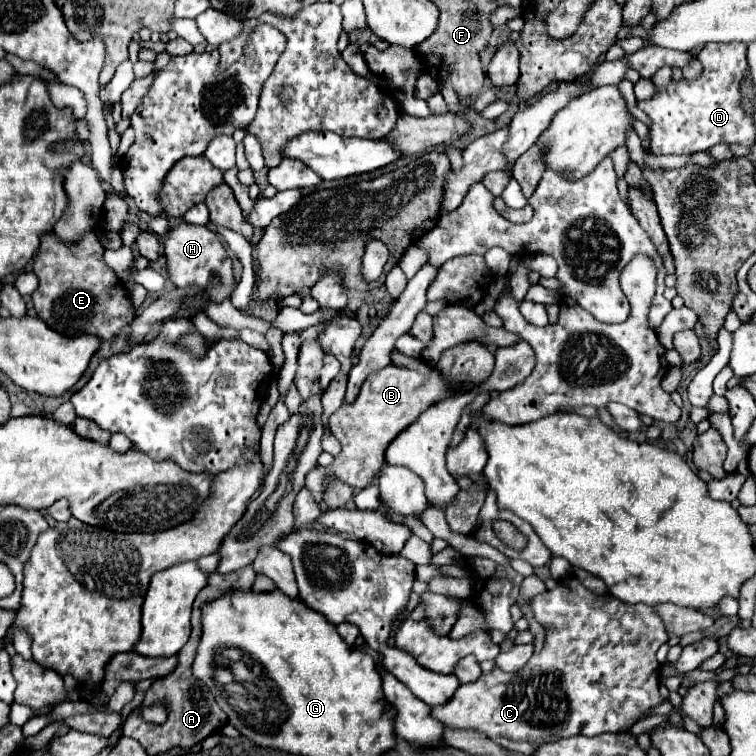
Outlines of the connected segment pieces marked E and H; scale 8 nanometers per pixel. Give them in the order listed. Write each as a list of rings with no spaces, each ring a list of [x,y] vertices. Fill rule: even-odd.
[[[52,232],[40,236],[40,248],[34,258],[34,272],[40,286],[32,294],[32,304],[50,328],[66,336],[94,334],[102,340],[110,340],[134,320],[136,312],[126,296],[124,284],[106,266],[102,254],[104,246],[92,232],[84,234],[76,244],[64,244]]]
[[[186,222],[172,226],[164,240],[164,258],[166,258],[168,278],[178,288],[198,286],[200,290],[208,292],[214,302],[230,298],[232,290],[236,288],[236,278],[232,274],[232,260],[226,254],[224,246],[220,244],[220,238],[206,226],[194,226]]]

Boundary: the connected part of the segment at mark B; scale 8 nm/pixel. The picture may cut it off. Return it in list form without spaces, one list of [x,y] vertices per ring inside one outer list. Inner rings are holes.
[[[388,364],[386,368],[370,374],[358,398],[350,406],[340,406],[330,416],[330,428],[336,440],[342,444],[342,452],[334,458],[332,466],[326,468],[314,468],[306,476],[306,488],[312,492],[312,496],[320,502],[324,488],[326,488],[326,476],[336,478],[348,486],[354,488],[366,488],[372,484],[378,470],[384,466],[384,450],[386,446],[406,428],[410,426],[426,406],[450,398],[448,394],[442,394],[442,376],[438,370],[432,370],[430,374],[420,374],[414,370],[398,368],[394,364]]]

